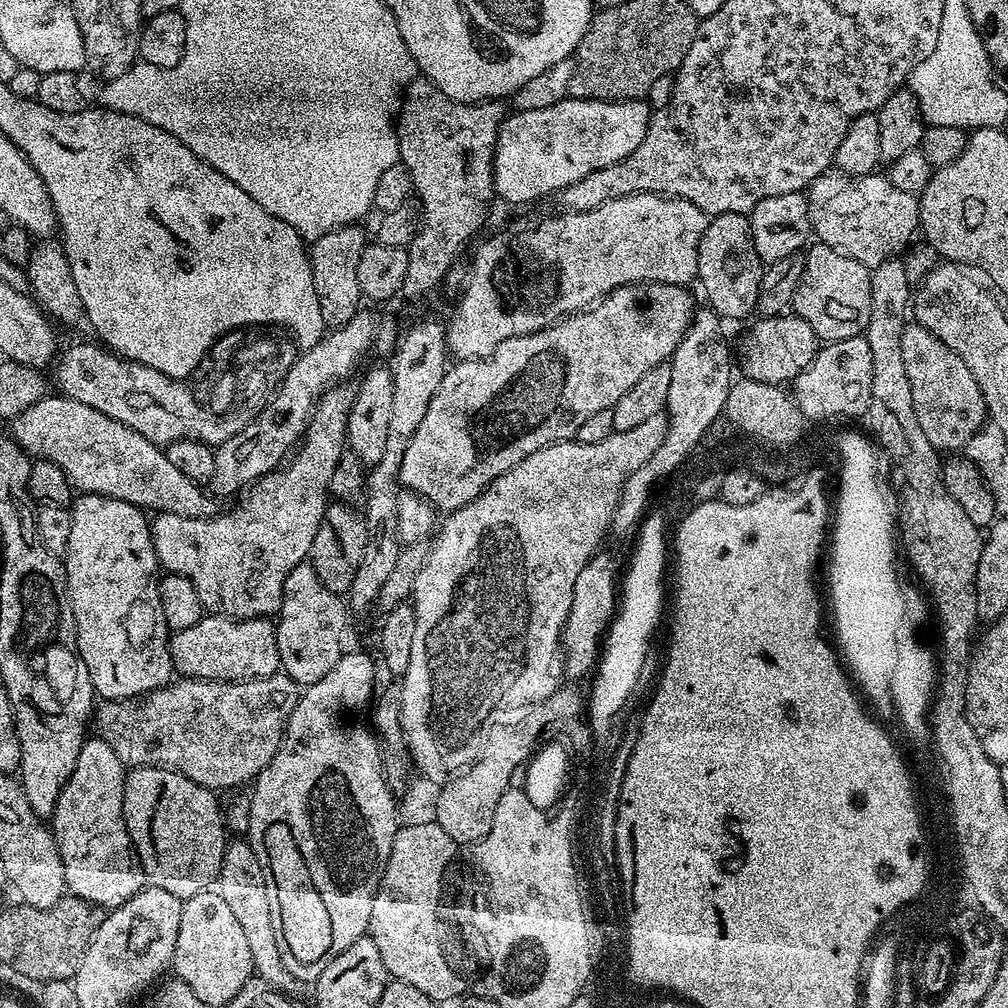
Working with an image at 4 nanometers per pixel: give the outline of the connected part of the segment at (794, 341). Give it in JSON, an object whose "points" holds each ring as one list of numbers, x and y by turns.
{"points":[[795,314,761,317,757,321,740,340,736,357,739,373,747,380,772,385,782,386,795,380,816,357,819,336,814,334,808,322]]}

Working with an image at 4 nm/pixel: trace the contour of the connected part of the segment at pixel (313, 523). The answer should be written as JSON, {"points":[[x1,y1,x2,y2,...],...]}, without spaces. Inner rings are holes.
{"points":[[333,386,316,401,316,407,312,409,312,417,308,419,308,428,304,432,304,438,295,449,294,455,283,466,275,468,273,472,267,472,263,478,251,485,239,497,239,500,241,500,237,508,232,508,229,512,221,511,217,515,207,516,206,518,182,518,178,514,170,514,169,512,157,512,151,517,152,541,154,542,156,556,160,559,161,569,165,573,174,576,190,578,190,582,194,582,194,590,198,590,198,598,202,602,205,613,218,616,231,616,234,620,272,618,279,613,280,607,282,606,282,594,284,593,286,574,290,574,290,570,294,570,294,566,301,564,305,557,311,553,314,534,318,534,318,526,322,522,324,512,330,503,330,493,328,491,330,478,334,478,334,470,338,466,342,454,346,451,346,445,348,443,348,415,352,409,354,392,351,387,349,389,344,387,348,386]]}

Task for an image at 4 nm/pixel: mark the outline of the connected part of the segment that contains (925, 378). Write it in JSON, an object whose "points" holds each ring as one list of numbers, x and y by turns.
{"points":[[915,322,905,323,902,334,902,358,906,358,906,366,910,374,910,394,914,394,914,414,918,423,926,433,926,438,941,453,952,454,963,444,972,440,972,435,986,424,986,409,982,390,978,390,978,382,974,382,974,374,930,330]]}

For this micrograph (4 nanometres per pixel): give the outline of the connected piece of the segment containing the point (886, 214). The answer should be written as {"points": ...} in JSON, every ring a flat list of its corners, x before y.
{"points":[[829,170,808,185,806,195,808,223,815,239,862,262,869,270,899,257,913,243,912,235,917,235,920,227,919,199,906,190,898,190,884,174,846,176]]}

